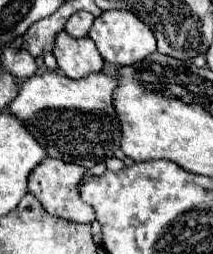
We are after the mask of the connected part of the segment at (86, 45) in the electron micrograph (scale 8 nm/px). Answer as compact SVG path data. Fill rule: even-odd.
M60 32L54 46L54 56L58 60L60 70L68 78L86 78L88 74L96 74L104 66L104 58L100 56L92 38L70 38L66 32Z

